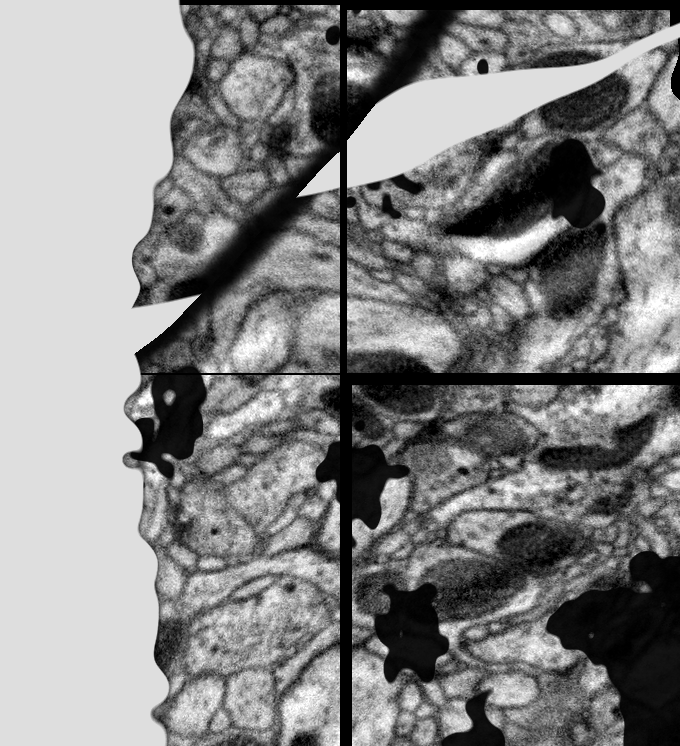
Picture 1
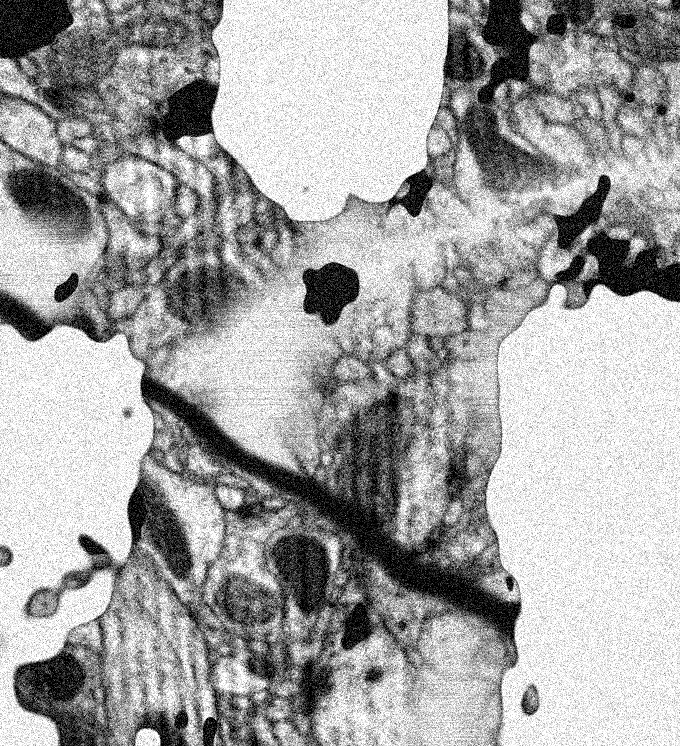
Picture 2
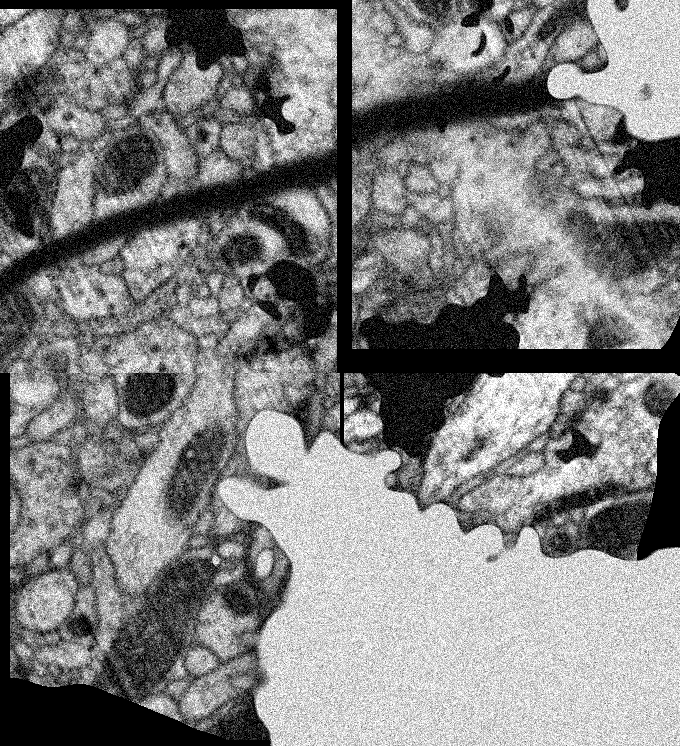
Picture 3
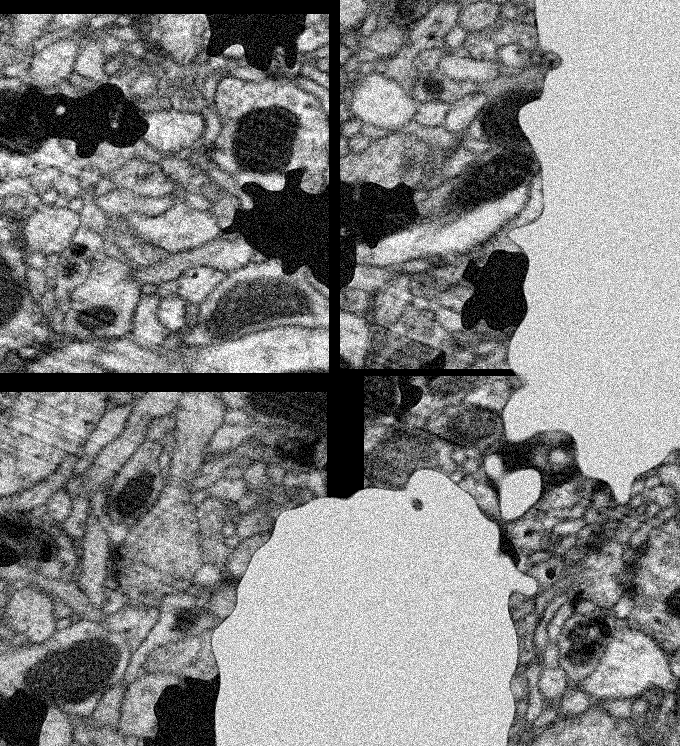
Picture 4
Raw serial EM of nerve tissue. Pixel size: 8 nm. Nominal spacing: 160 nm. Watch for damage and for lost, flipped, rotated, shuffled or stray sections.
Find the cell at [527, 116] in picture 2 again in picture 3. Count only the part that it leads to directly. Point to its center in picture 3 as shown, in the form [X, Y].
[72, 208]

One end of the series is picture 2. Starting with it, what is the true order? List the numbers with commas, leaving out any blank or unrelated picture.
2, 1, 4, 3

